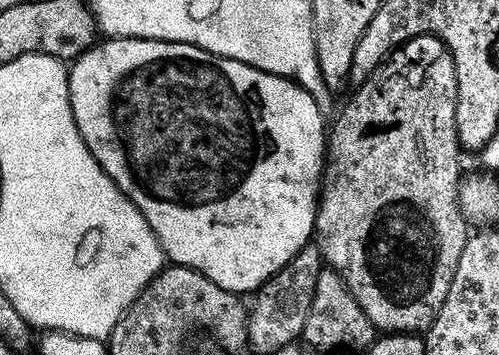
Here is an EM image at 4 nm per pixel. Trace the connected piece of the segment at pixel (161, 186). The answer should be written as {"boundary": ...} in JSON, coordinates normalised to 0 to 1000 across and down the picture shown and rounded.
{"boundary":[[[226,104],[202,113],[168,141],[142,175],[136,197],[136,276],[148,346],[188,437],[188,448],[228,504],[228,515],[285,594],[293,628],[321,676],[331,727],[347,746],[371,746],[411,769],[437,808],[475,831],[503,828],[541,789],[569,746],[627,676],[633,639],[633,580],[641,561],[645,490],[653,451],[653,341],[645,299],[583,217],[559,217],[511,194],[459,161],[439,161],[393,127],[363,115],[301,115],[293,104]]]}

